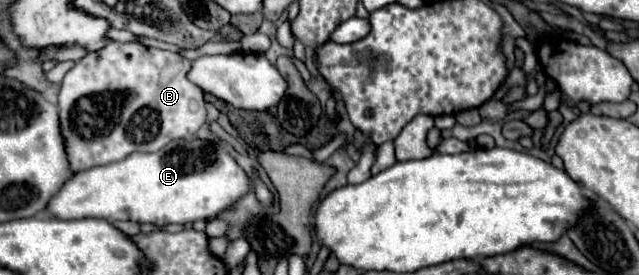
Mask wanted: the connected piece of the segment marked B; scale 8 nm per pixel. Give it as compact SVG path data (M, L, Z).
M118 41L76 61L58 95L72 171L116 163L134 151L158 151L172 139L196 135L206 123L206 101L204 91L186 77L190 69L192 61L180 53Z

